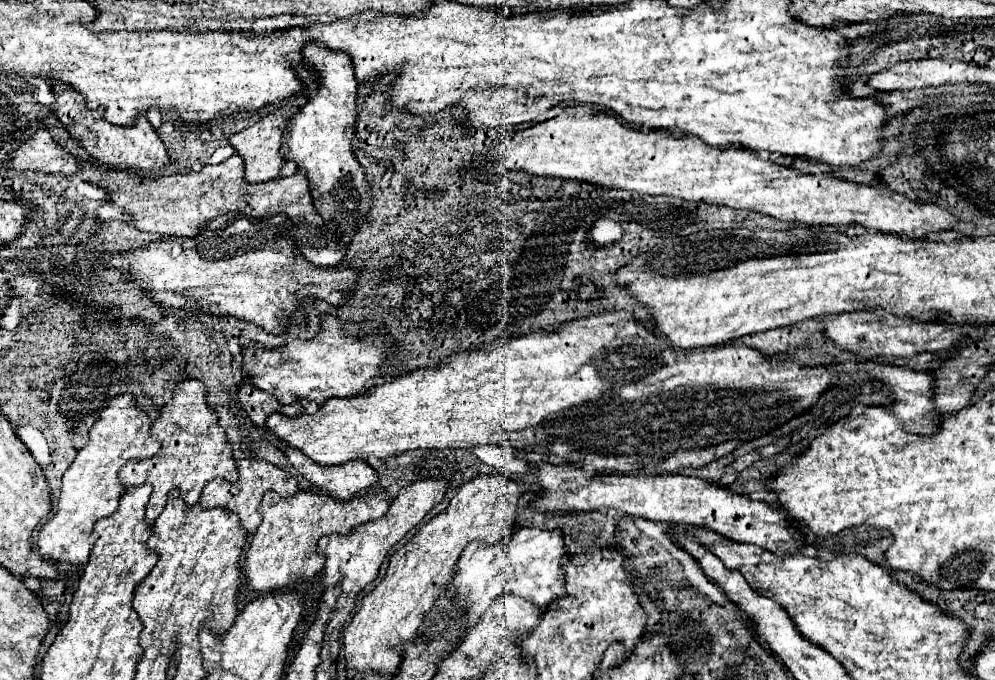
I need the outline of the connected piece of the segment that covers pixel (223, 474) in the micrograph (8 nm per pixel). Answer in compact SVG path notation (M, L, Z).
M186 380L178 384L174 400L170 400L162 412L160 418L152 424L152 434L160 438L162 448L158 454L146 462L128 462L120 470L120 486L124 492L132 486L140 484L152 484L152 496L146 506L146 524L152 526L162 512L168 492L180 490L180 496L186 504L196 504L200 498L200 492L206 482L214 478L222 478L228 482L234 482L238 472L236 464L232 460L232 446L224 434L224 430L218 426L218 416L214 410L206 404L204 398L204 384L198 380Z

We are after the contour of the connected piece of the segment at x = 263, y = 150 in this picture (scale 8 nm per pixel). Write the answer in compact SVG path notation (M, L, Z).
M272 112L264 118L260 118L254 126L238 132L238 134L232 134L228 138L228 144L236 150L238 156L242 156L244 160L244 180L250 182L250 184L258 184L258 182L268 182L268 180L274 180L278 178L278 172L280 168L284 166L284 160L280 156L280 144L282 144L282 134L286 130L286 124L288 124L288 118L294 114L292 112Z

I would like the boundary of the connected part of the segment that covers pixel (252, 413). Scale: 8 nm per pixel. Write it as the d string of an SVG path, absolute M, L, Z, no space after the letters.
M244 382L238 390L238 398L240 398L240 404L242 408L248 412L250 420L258 426L266 425L266 418L272 414L272 412L280 412L284 416L298 416L304 408L302 404L290 404L290 406L284 406L280 404L274 396L270 394L260 394L258 388L254 388L252 384Z

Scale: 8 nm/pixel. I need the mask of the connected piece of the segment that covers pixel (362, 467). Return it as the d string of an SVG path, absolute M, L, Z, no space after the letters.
M287 447L285 454L308 482L336 500L352 500L356 494L378 484L378 474L364 460L350 460L342 466L320 466L298 449Z

